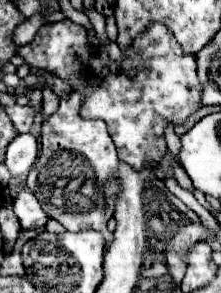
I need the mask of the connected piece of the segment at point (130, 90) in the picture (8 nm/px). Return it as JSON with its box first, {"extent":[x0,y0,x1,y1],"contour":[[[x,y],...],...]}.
{"extent":[18,20,202,170],"contour":[[[60,20],[54,24],[46,24],[38,30],[36,38],[22,46],[18,52],[28,64],[36,64],[42,70],[48,70],[56,74],[58,78],[66,80],[72,90],[78,90],[84,94],[82,106],[80,106],[80,116],[82,118],[98,118],[104,120],[108,126],[108,134],[116,144],[118,158],[132,166],[134,170],[142,170],[146,164],[154,166],[154,170],[160,166],[164,154],[166,154],[166,140],[164,140],[164,130],[168,126],[180,126],[184,124],[194,112],[202,108],[202,84],[196,74],[196,56],[186,54],[182,46],[174,40],[174,34],[170,32],[168,26],[160,22],[152,22],[134,42],[130,48],[124,50],[124,60],[114,62],[108,60],[104,64],[98,54],[94,54],[88,46],[86,30],[72,20]]]}

